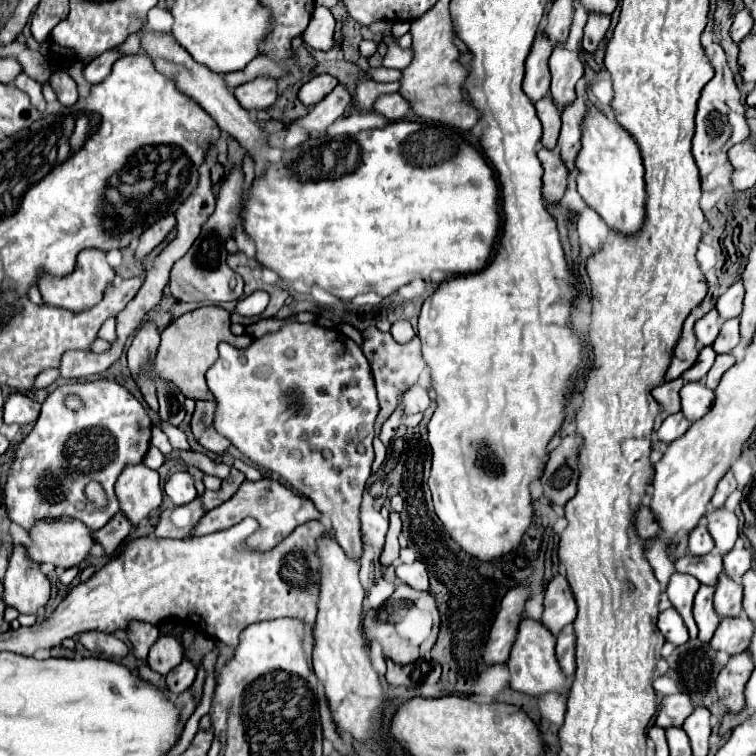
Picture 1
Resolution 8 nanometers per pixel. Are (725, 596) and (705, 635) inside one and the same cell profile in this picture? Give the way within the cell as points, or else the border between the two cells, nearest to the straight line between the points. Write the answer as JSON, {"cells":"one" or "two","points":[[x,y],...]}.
{"cells":"two","points":[[716,587],[713,606],[715,607],[716,615],[719,615],[721,619]]}

